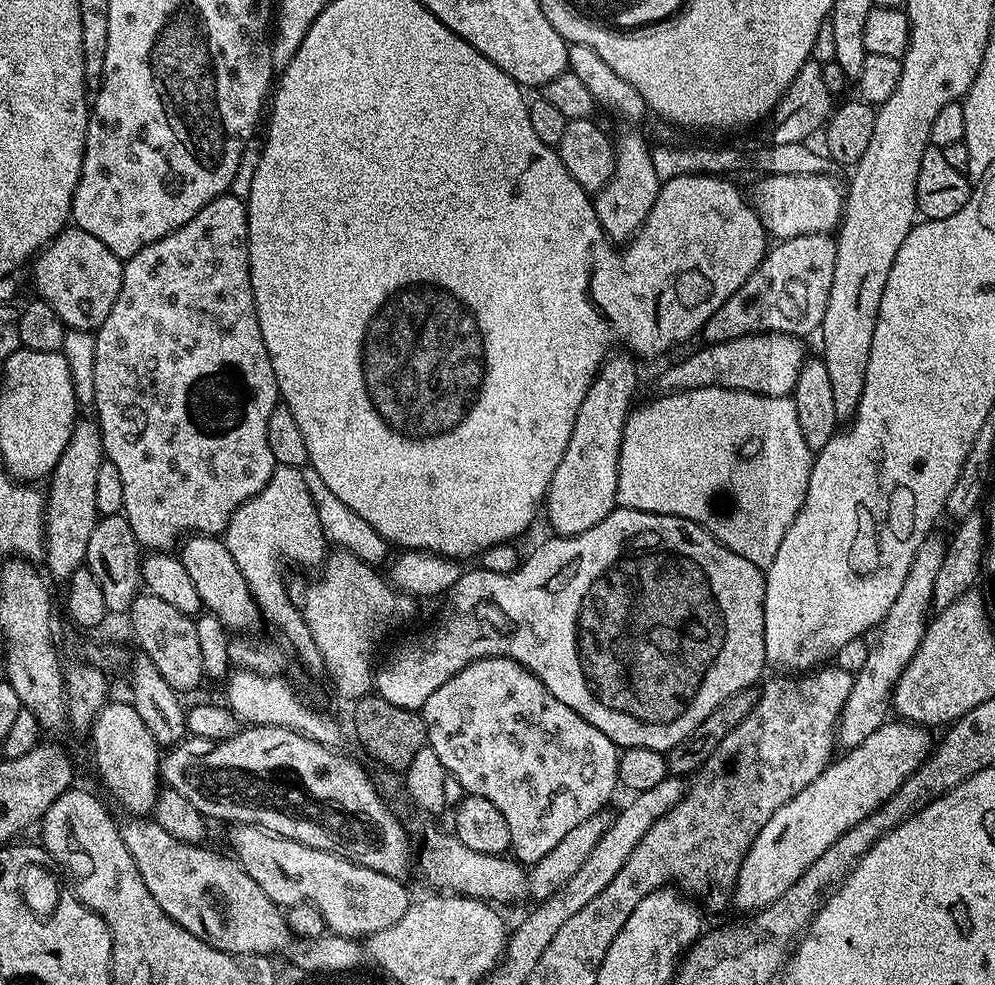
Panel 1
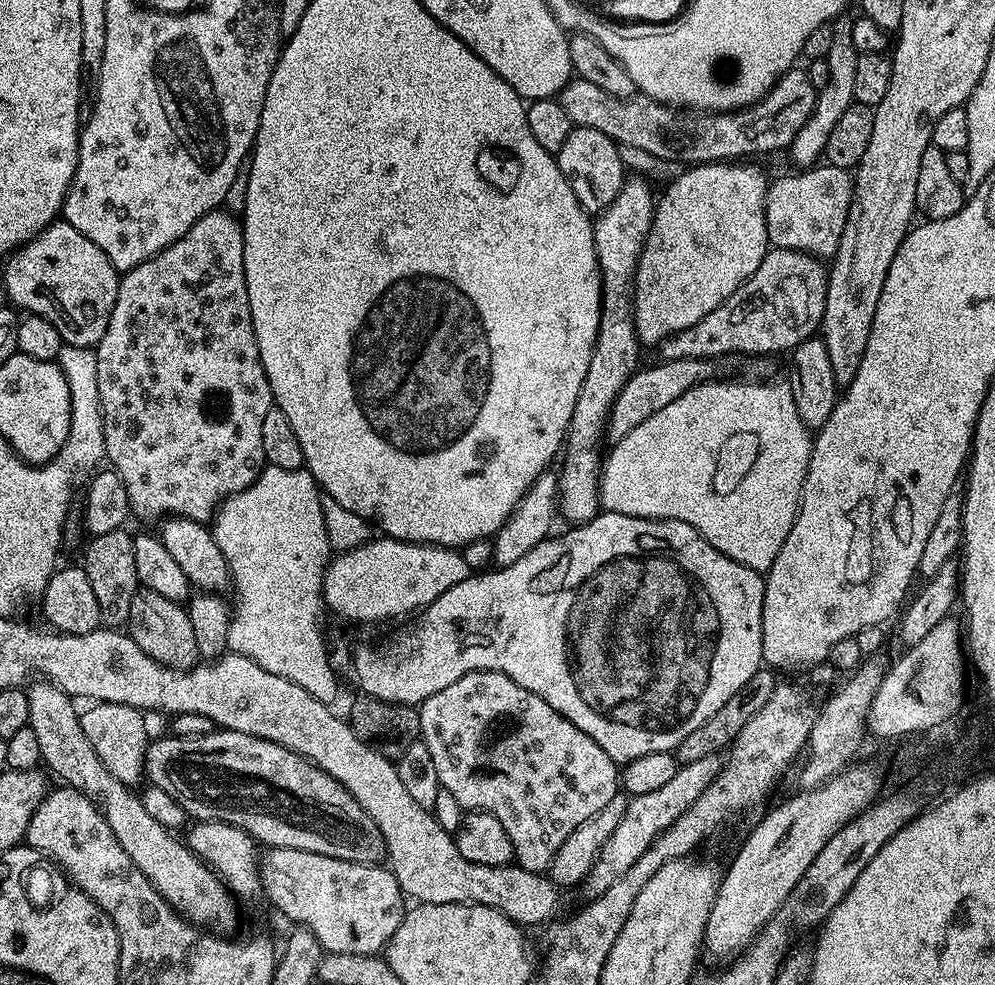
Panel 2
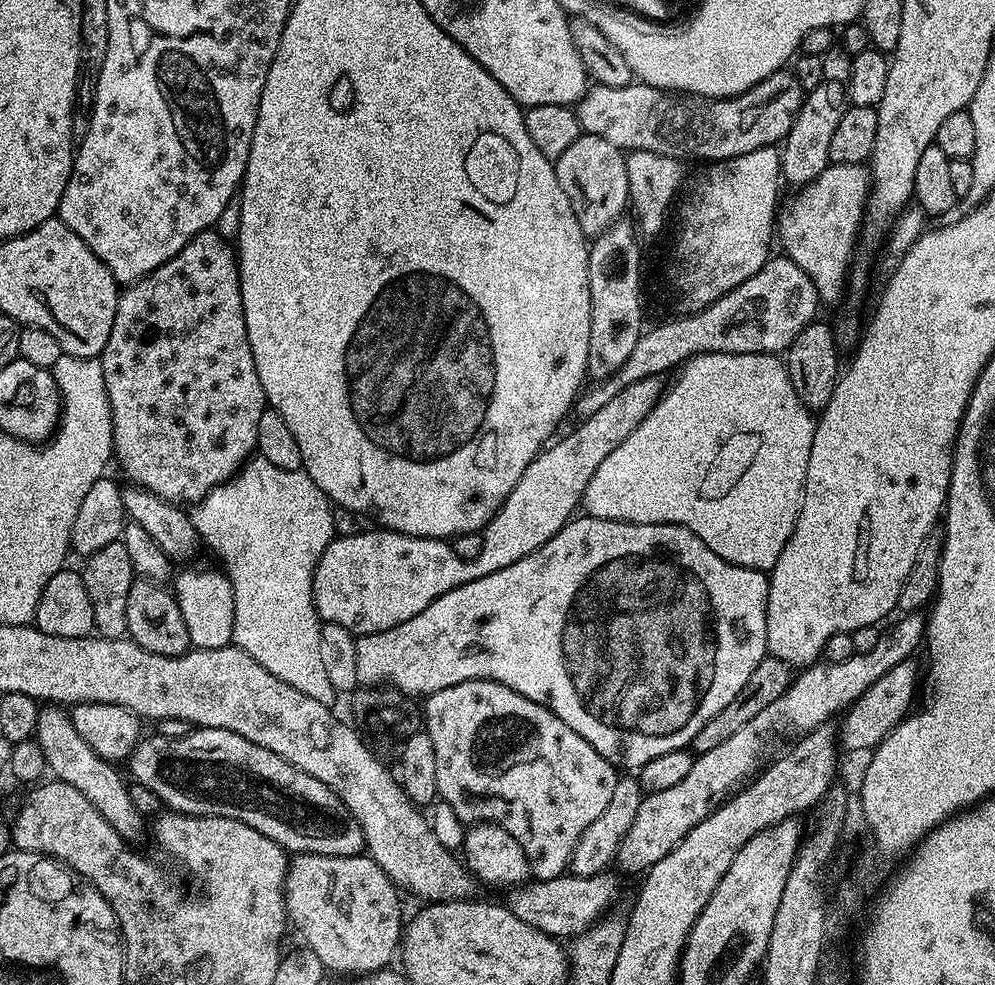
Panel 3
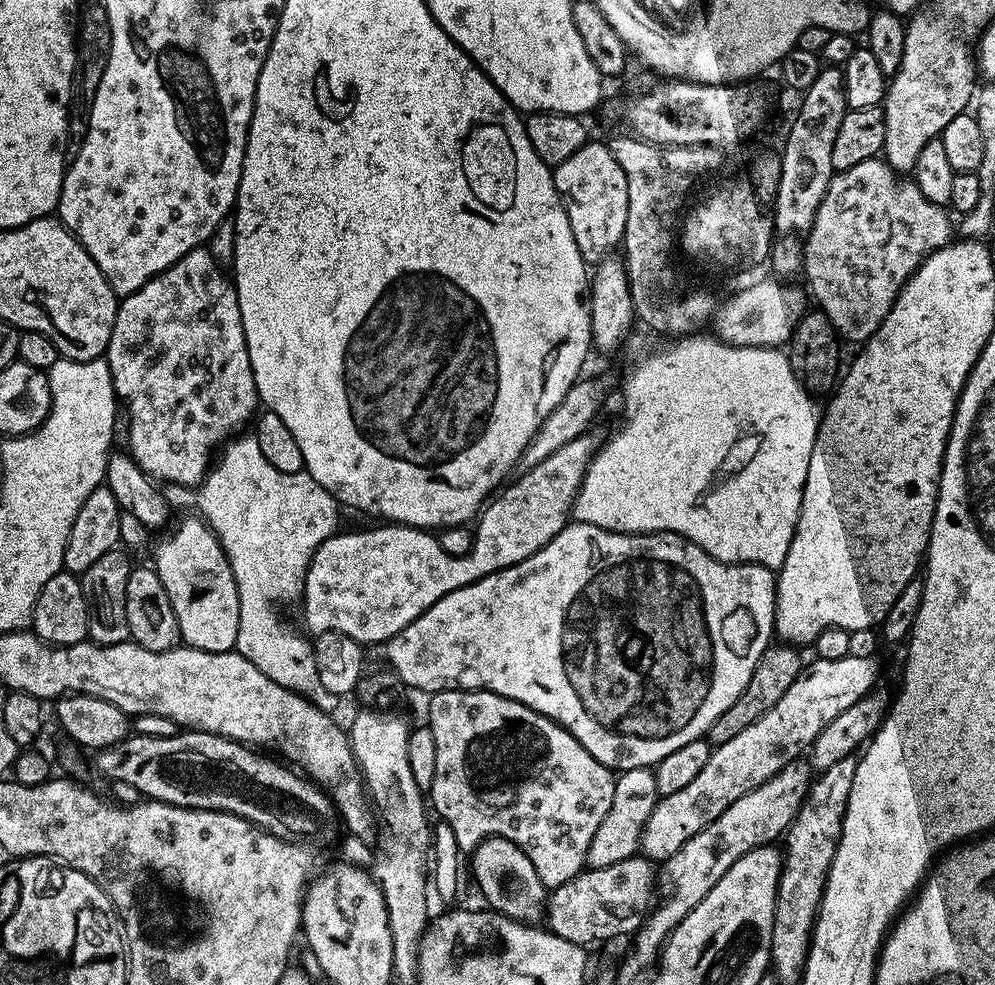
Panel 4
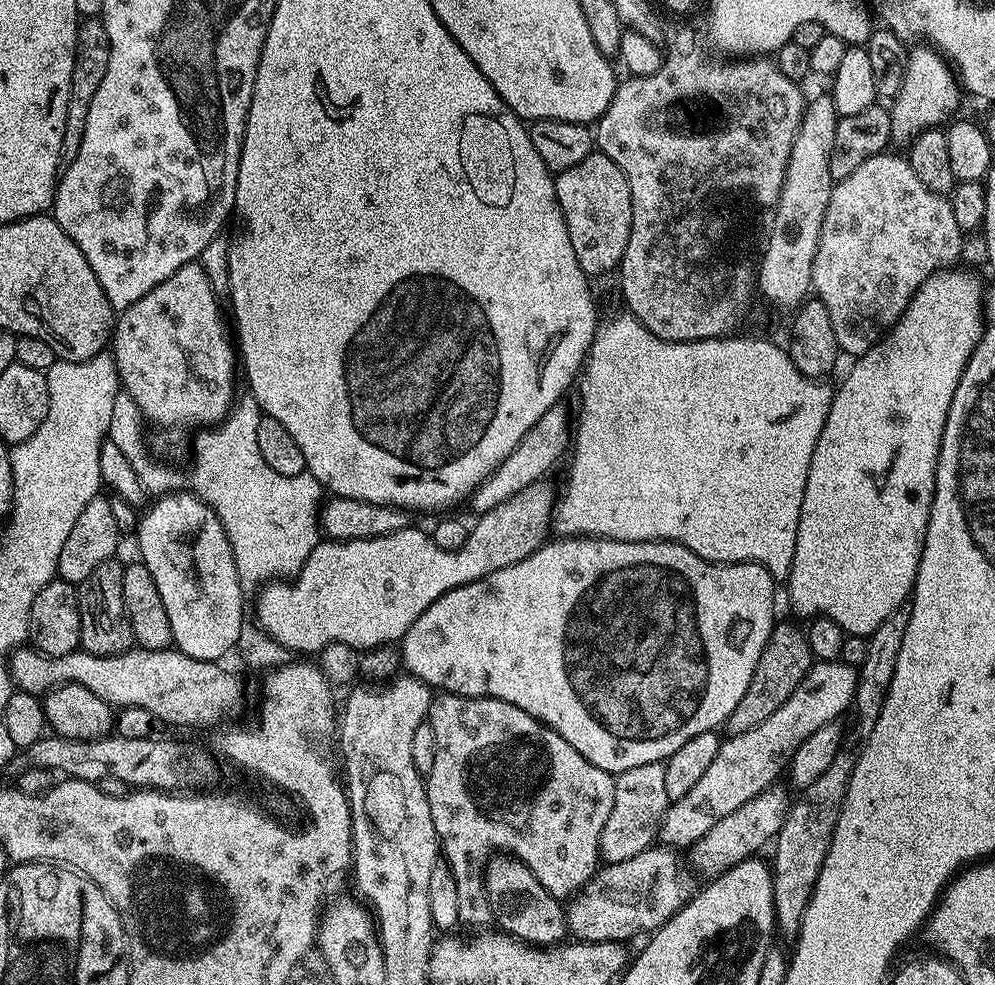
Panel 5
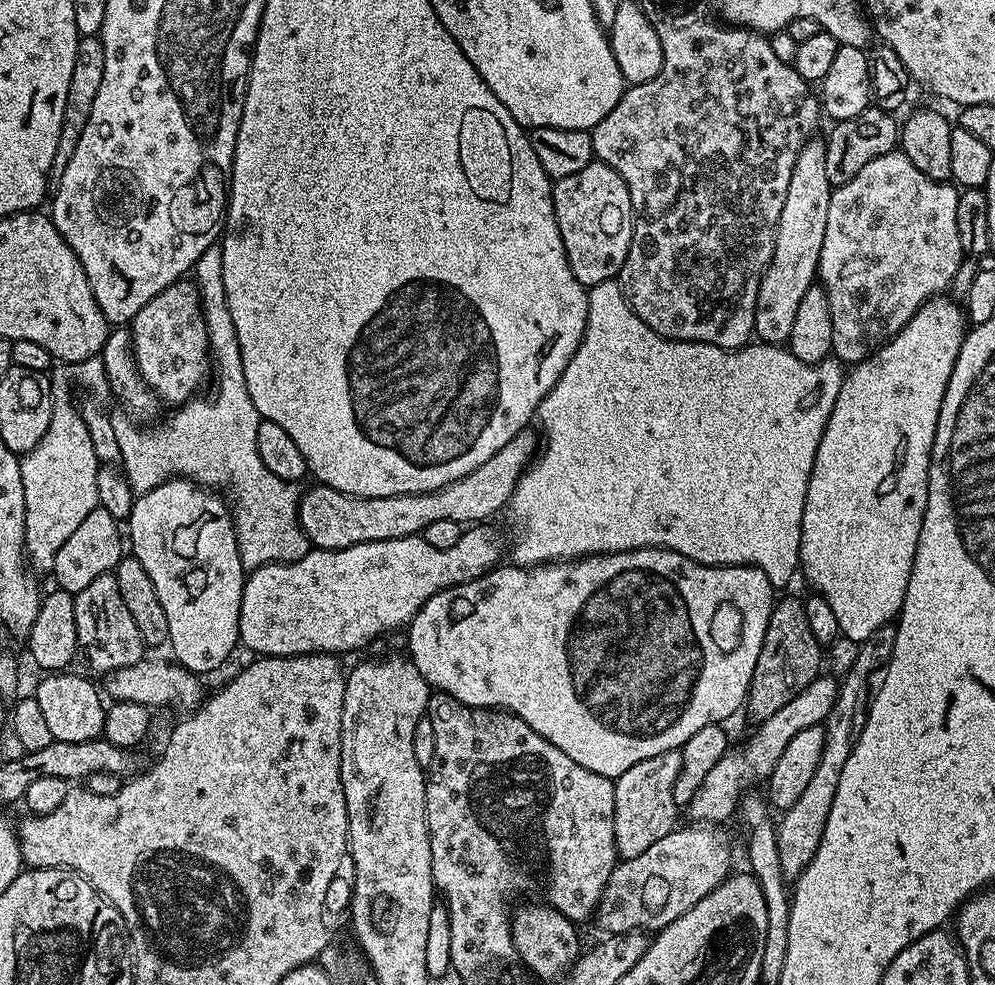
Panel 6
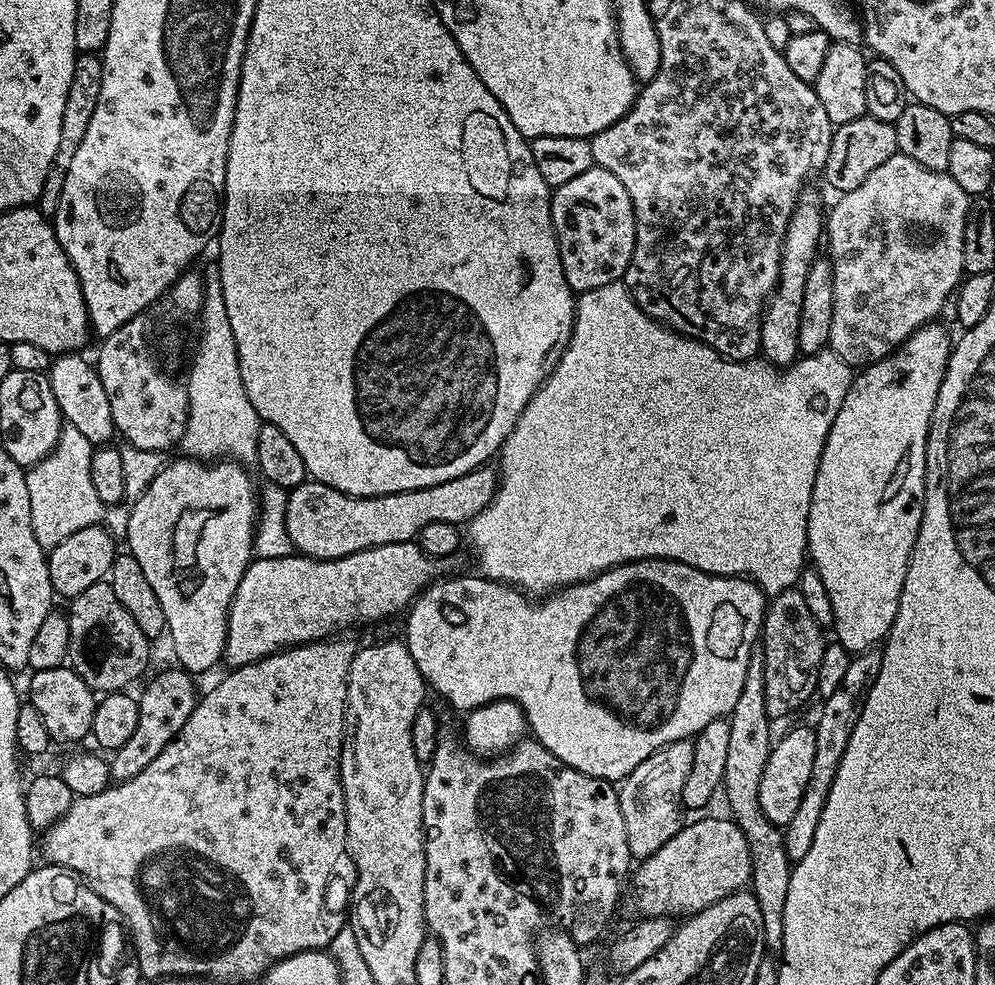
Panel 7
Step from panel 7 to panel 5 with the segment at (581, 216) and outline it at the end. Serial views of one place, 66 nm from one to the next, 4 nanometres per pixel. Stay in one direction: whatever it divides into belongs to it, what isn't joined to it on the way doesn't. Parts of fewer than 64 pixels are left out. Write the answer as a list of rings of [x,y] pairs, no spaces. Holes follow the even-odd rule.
[[[593,150],[589,156],[582,158],[582,162],[578,162],[578,166],[570,166],[570,170],[559,173],[555,182],[556,197],[578,266],[589,278],[596,278],[603,272],[615,273],[630,238],[632,221],[630,186],[622,170],[618,170],[618,166],[614,166],[614,162],[600,151]]]

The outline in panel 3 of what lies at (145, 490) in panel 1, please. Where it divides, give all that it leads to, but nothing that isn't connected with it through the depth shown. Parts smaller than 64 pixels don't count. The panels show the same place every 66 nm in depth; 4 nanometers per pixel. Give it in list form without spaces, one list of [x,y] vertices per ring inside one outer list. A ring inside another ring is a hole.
[[[214,230],[200,232],[191,240],[186,242],[186,246],[182,246],[182,250],[178,250],[178,254],[174,254],[174,258],[170,258],[166,262],[162,262],[162,266],[158,266],[150,274],[146,274],[140,280],[134,281],[127,285],[121,291],[120,301],[118,302],[118,310],[114,314],[114,326],[110,330],[110,338],[106,338],[106,346],[104,351],[98,357],[102,366],[102,378],[106,378],[106,394],[110,402],[110,410],[112,411],[112,450],[114,453],[115,463],[120,463],[120,468],[129,476],[131,483],[138,488],[145,488],[154,494],[158,494],[163,500],[173,502],[185,502],[184,500],[192,500],[191,502],[199,502],[206,494],[210,494],[210,490],[214,490],[220,484],[225,484],[231,476],[235,476],[245,464],[248,463],[250,457],[256,452],[256,439],[258,438],[258,422],[262,418],[266,401],[264,391],[262,390],[262,382],[258,382],[258,370],[254,366],[254,354],[250,350],[250,338],[246,334],[246,318],[242,310],[242,290],[240,289],[240,266],[238,263],[238,253],[231,243],[223,240],[221,236]]]

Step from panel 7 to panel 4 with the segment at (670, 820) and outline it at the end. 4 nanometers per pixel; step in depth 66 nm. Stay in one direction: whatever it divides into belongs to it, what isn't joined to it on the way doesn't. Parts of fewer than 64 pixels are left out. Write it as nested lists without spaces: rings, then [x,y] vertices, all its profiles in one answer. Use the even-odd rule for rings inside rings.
[[[652,768],[620,772],[614,786],[614,802],[610,802],[610,810],[606,818],[602,818],[602,826],[598,826],[598,834],[594,834],[594,842],[590,842],[587,867],[614,866],[614,862],[622,862],[637,855],[640,852],[640,839],[646,826],[646,818],[650,818],[660,797],[656,774]]]

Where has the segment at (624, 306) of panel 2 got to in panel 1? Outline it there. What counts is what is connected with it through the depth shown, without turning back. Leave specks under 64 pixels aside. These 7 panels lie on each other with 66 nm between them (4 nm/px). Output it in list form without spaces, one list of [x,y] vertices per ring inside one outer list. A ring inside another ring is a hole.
[[[624,132],[614,140],[616,161],[612,177],[606,182],[602,191],[595,193],[594,203],[596,217],[613,245],[620,246],[633,239],[644,227],[646,218],[660,193],[661,180],[655,173],[651,162],[649,142],[643,140],[636,132]],[[613,351],[601,364],[596,377],[592,379],[590,390],[586,390],[586,398],[582,398],[582,406],[578,406],[578,418],[574,418],[574,430],[570,434],[566,454],[562,454],[562,462],[558,462],[558,470],[554,470],[554,478],[550,482],[546,497],[548,520],[552,523],[553,533],[556,536],[582,534],[582,530],[590,530],[590,526],[598,526],[598,522],[602,522],[602,518],[609,516],[613,508],[617,507],[620,447],[624,437],[624,427],[634,408],[632,399],[636,396],[635,362],[637,363],[627,351]]]

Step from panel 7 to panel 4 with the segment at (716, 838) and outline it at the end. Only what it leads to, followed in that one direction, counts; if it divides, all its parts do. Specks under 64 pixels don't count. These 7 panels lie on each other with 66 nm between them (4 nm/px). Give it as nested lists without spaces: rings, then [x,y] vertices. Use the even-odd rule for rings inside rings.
[[[640,854],[622,862],[614,862],[614,866],[585,867],[584,871],[570,878],[570,882],[562,882],[562,886],[551,889],[546,900],[547,927],[554,934],[566,938],[566,942],[585,946],[593,946],[599,940],[616,940],[619,936],[631,937],[644,926],[644,921],[654,907],[654,897],[658,892],[658,872],[652,868],[655,868],[653,861]]]

